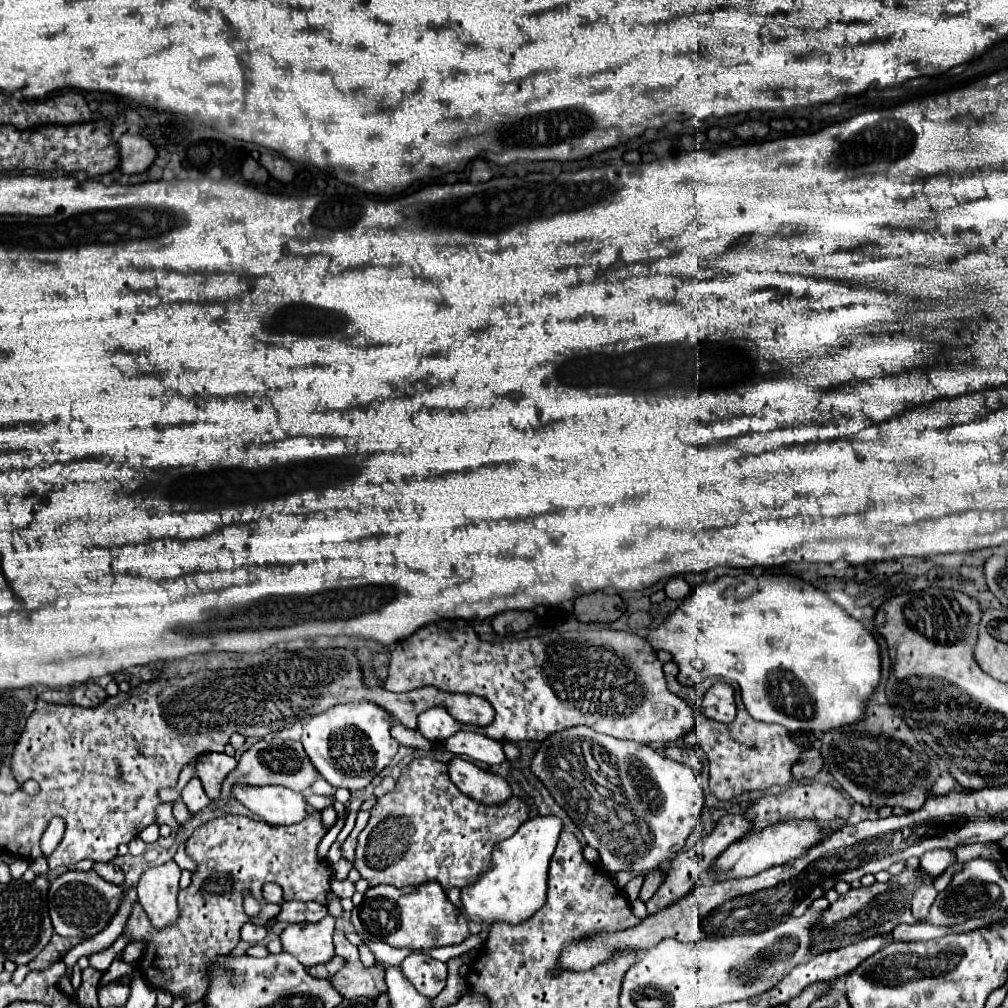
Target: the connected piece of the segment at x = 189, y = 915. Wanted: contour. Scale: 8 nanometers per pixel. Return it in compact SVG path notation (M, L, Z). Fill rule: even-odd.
M312 812L306 822L298 822L298 824L290 824L290 826L272 826L262 820L250 820L246 816L222 816L222 818L210 820L208 824L194 830L194 834L186 842L186 854L198 864L198 868L196 868L196 872L192 872L190 886L178 892L178 910L180 910L178 920L170 926L154 928L150 918L142 910L142 906L138 902L134 902L132 914L128 916L126 926L124 926L124 936L132 938L134 942L144 942L144 954L140 958L140 966L144 966L144 962L146 962L146 980L150 982L150 986L156 990L166 990L174 998L184 998L186 1006L200 1002L206 994L206 978L204 978L206 964L210 960L214 960L216 956L230 954L234 950L234 946L240 940L240 928L244 922L252 920L258 924L266 924L280 912L280 908L282 908L280 904L268 904L262 898L262 886L266 882L280 884L284 890L286 902L312 900L312 902L328 904L326 892L330 890L330 878L332 878L330 862L316 858L316 848L326 832L328 830L320 822L320 812ZM244 888L248 888L252 898L256 898L256 902L260 904L260 914L254 918L250 918L244 912L244 906L242 906L242 890Z

